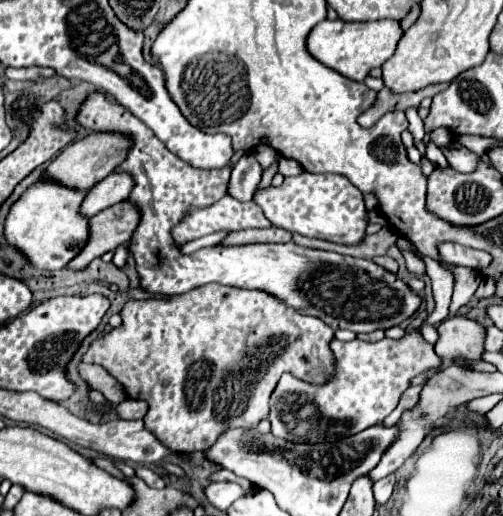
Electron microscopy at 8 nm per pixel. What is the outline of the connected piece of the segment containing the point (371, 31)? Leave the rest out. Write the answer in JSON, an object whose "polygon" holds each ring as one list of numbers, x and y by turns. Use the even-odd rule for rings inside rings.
{"polygon":[[322,20,306,40,310,56,314,56,324,66,340,72,342,76,364,82,372,68,382,66,396,50,398,40,402,38,400,24,394,20,376,20,376,22,344,22,344,20]]}

